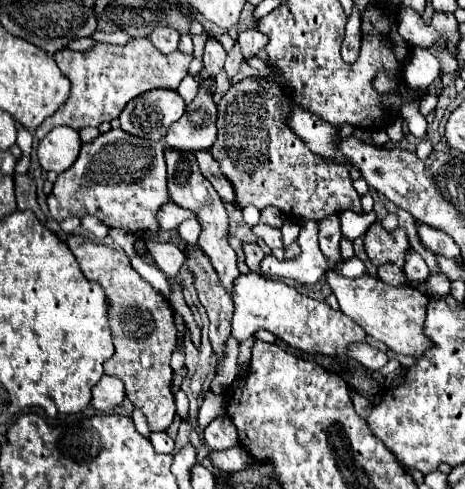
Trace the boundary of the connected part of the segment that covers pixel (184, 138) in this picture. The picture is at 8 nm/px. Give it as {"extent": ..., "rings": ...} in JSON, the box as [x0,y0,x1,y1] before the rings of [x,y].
{"extent":[164,73,216,151],"rings":[[[200,73],[194,75],[198,83],[198,95],[186,105],[184,117],[170,125],[164,143],[182,151],[202,151],[210,149],[216,141],[216,103],[214,93],[206,89],[208,79]]]}

